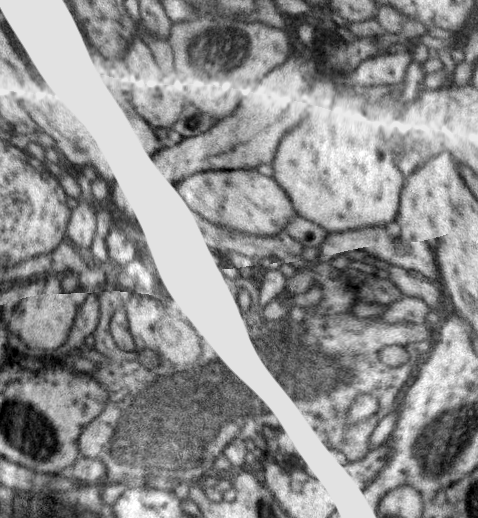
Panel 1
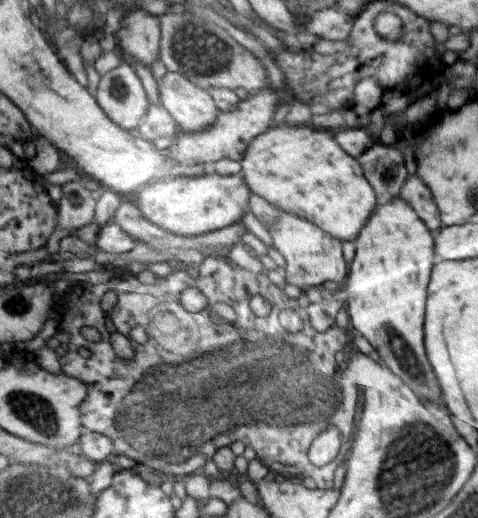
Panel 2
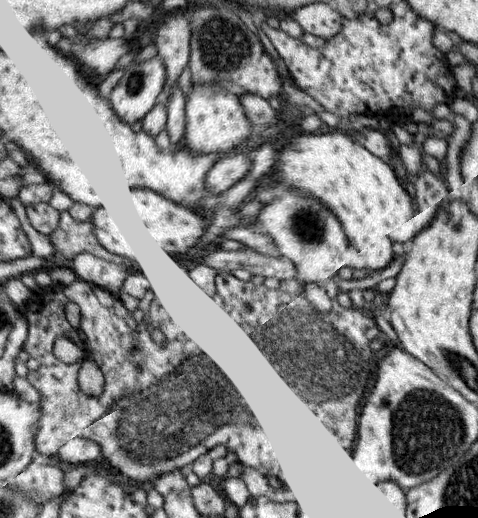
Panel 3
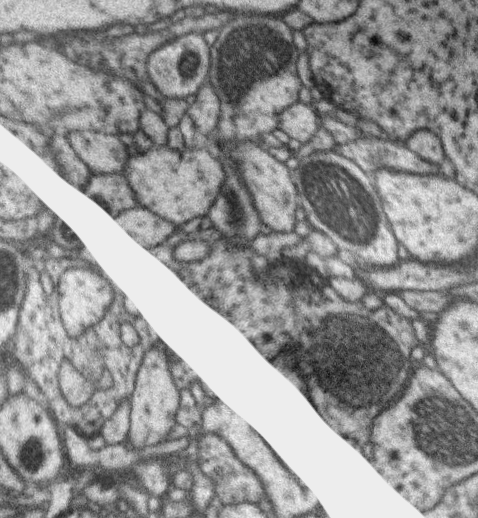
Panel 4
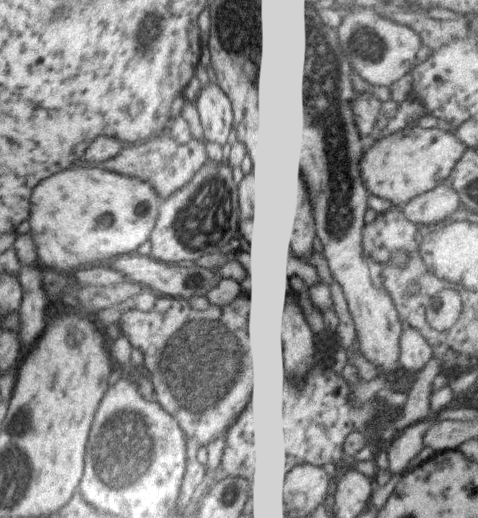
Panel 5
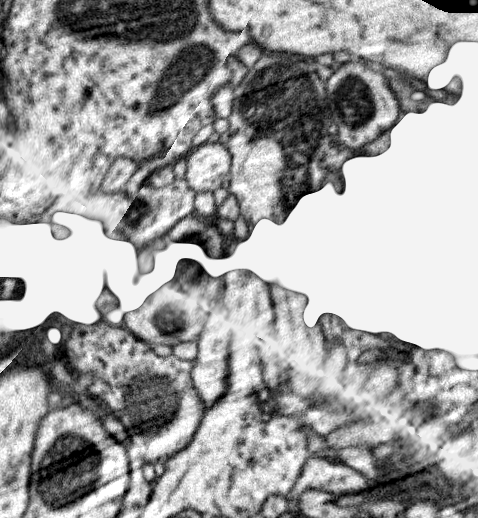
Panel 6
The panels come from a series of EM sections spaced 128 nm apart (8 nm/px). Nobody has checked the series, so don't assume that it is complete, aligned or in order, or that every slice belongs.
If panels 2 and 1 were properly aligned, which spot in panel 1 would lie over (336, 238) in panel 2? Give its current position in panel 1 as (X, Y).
(373, 235)

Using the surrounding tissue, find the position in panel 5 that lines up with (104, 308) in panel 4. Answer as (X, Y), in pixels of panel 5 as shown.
(436, 266)

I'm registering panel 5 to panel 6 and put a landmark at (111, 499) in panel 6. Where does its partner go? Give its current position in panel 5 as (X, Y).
(166, 476)

